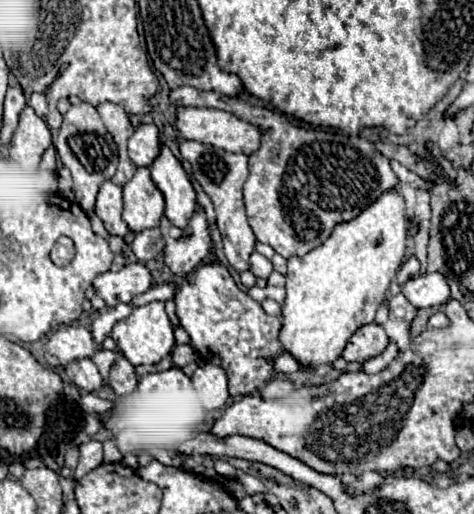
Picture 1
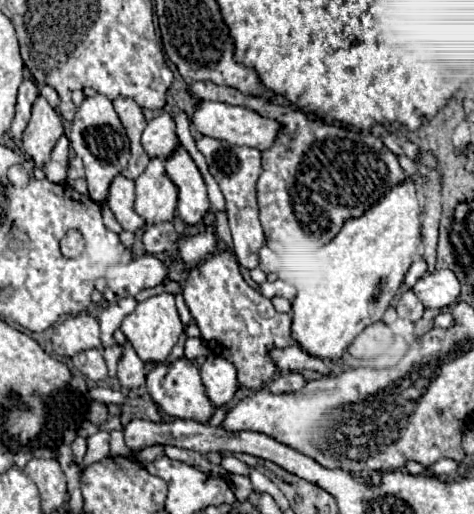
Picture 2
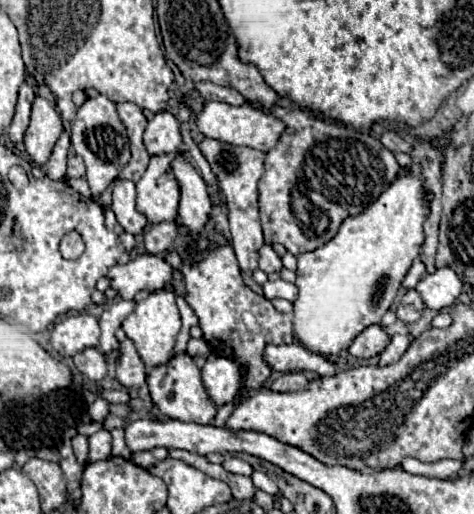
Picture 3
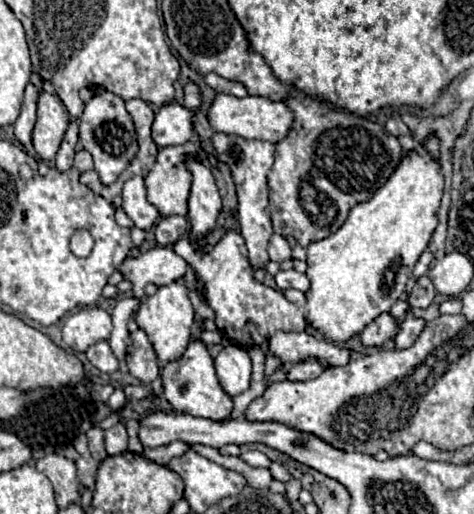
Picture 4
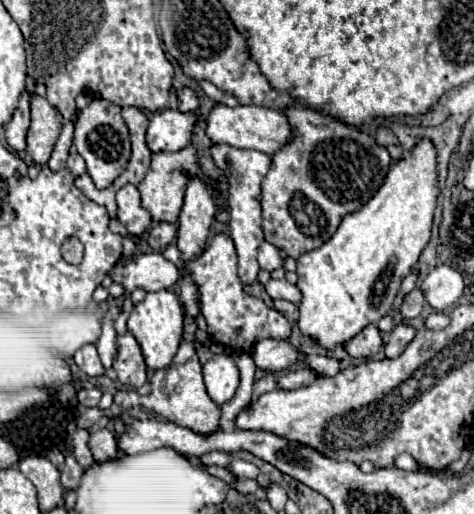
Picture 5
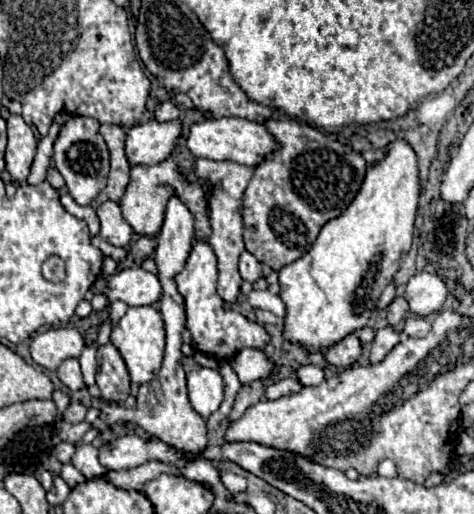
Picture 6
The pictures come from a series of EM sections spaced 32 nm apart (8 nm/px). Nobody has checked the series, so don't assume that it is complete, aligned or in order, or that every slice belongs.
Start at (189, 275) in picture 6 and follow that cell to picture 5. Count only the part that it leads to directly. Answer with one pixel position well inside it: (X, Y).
(237, 321)

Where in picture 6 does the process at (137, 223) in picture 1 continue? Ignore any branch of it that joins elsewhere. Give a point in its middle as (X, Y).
(144, 206)

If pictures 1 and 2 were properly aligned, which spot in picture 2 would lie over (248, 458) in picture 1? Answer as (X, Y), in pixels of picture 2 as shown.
(253, 453)

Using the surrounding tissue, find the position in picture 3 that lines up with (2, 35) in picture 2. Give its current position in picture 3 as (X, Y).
(2, 35)

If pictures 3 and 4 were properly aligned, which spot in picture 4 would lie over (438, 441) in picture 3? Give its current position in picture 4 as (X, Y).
(452, 427)

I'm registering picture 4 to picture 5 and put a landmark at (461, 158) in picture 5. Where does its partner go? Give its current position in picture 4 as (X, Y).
(468, 144)

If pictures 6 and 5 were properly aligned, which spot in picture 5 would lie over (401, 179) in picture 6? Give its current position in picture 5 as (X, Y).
(423, 171)

